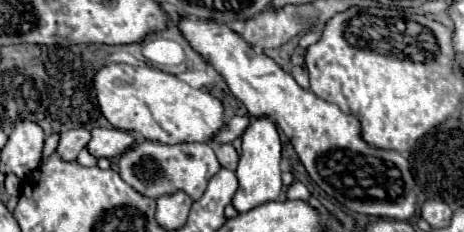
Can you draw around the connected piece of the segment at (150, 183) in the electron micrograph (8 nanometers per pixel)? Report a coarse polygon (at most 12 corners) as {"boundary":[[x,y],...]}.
{"boundary":[[139,141],[119,159],[135,191],[201,199],[221,169],[209,143]]}

